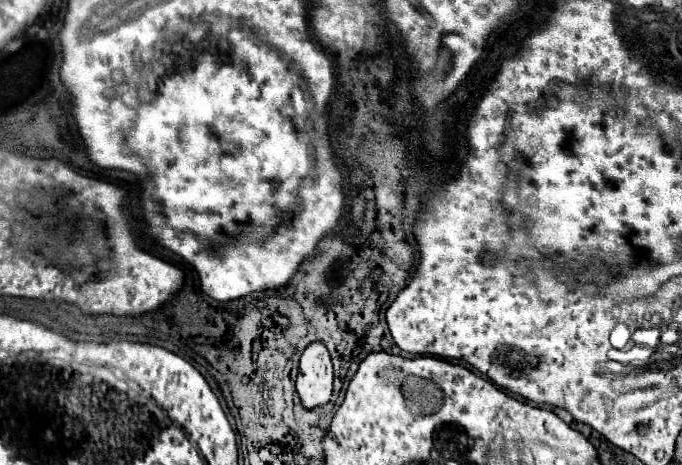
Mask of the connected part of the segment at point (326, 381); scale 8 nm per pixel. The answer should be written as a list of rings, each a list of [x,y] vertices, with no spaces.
[[[313,342],[304,350],[295,390],[305,410],[323,408],[329,402],[333,390],[333,366],[331,356],[321,342]]]

